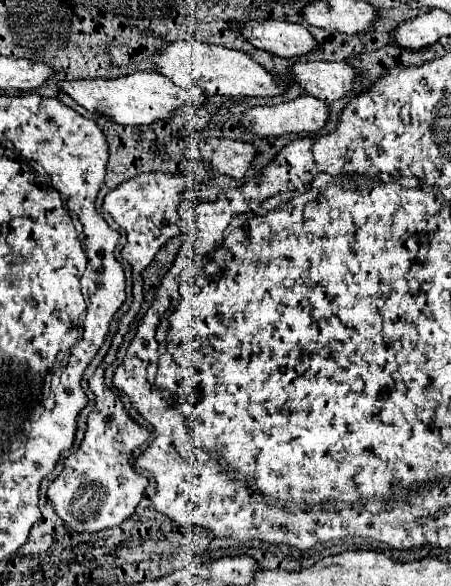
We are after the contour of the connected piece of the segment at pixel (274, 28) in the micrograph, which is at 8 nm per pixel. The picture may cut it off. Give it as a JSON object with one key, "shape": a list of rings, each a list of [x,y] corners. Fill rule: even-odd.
{"shape":[[[265,20],[265,22],[243,22],[231,24],[241,36],[247,38],[255,48],[267,50],[281,58],[303,56],[315,50],[317,42],[309,34],[309,30],[301,24],[291,24],[283,20]]]}

